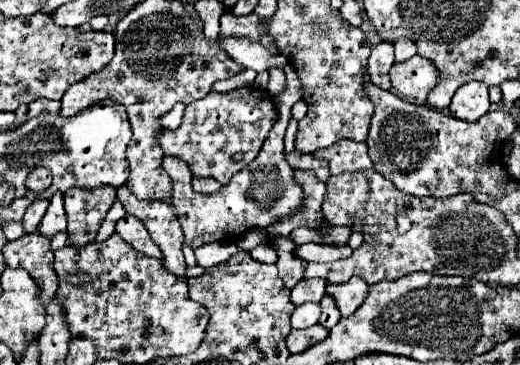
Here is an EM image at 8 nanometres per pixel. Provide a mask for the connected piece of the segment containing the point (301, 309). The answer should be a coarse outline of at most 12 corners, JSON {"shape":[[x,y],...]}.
{"shape":[[319,303],[293,311],[293,329],[311,327],[321,317]]}

